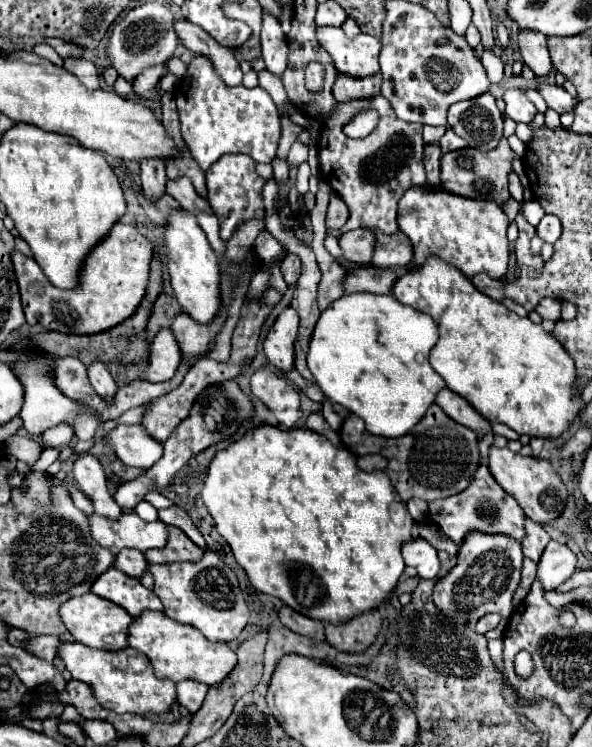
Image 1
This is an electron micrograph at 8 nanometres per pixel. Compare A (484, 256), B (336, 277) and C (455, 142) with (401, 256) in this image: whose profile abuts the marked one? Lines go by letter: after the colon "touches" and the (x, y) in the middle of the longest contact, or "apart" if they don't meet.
A: touches (410, 243)
B: apart
C: apart

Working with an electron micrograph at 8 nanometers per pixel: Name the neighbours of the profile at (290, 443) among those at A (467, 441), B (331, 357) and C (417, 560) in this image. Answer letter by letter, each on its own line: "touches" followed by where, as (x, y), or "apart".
A: touches (394, 487)
B: apart
C: touches (401, 550)

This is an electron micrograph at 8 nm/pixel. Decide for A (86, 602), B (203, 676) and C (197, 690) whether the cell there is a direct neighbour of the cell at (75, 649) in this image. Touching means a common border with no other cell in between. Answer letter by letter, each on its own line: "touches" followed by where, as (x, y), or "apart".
A: touches (98, 648)
B: touches (151, 665)
C: touches (176, 692)

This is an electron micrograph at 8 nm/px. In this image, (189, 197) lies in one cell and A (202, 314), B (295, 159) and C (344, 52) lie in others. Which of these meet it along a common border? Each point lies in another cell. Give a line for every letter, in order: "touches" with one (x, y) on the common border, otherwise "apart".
A: touches (189, 211)
B: apart
C: apart

